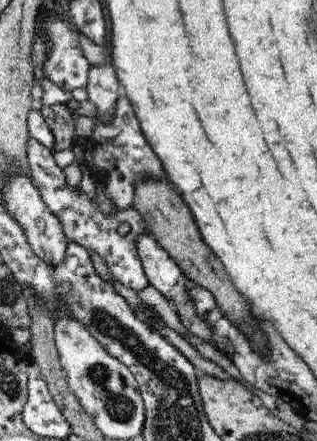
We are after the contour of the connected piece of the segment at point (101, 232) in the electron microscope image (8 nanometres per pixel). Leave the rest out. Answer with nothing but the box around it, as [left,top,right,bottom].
[26,138,149,291]

